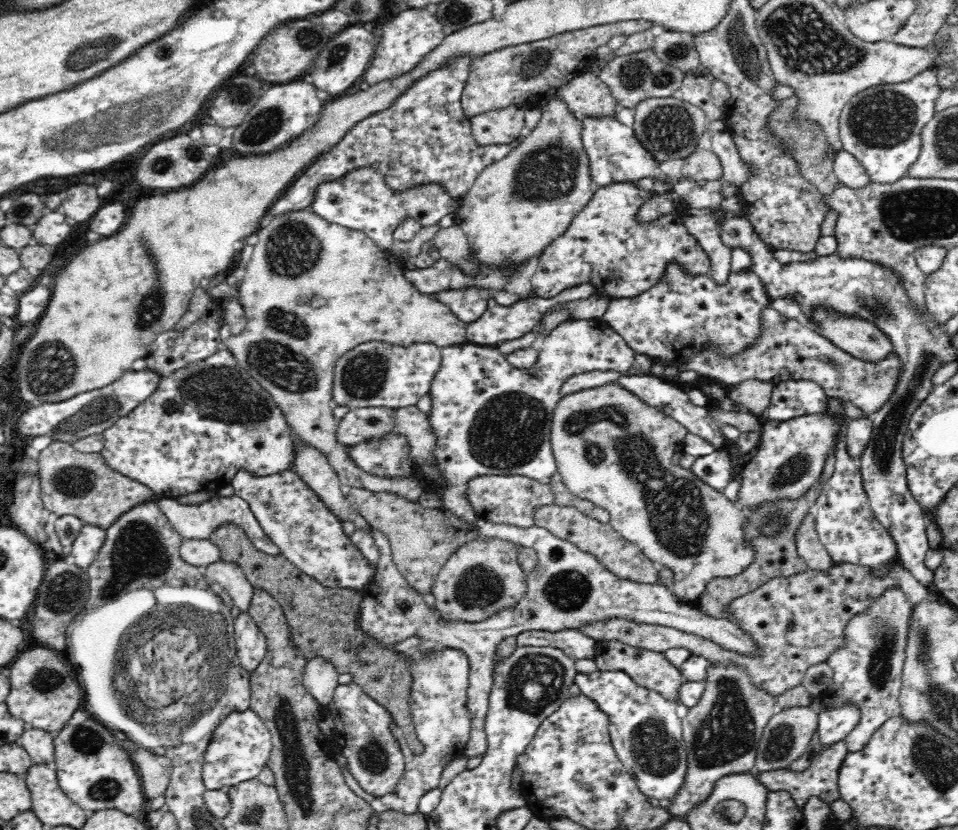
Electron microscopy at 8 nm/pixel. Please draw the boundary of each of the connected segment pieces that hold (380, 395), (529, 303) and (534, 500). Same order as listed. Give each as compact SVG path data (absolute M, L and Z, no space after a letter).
M370 341L359 344L344 353L336 363L333 378L333 404L345 404L351 408L388 407L391 409L415 405L422 396L429 394L432 380L442 360L442 351L432 343L414 343L407 347Z
M584 282L584 284L578 284L578 286L565 288L560 294L549 299L542 298L535 294L534 296L525 295L524 298L518 298L518 300L516 300L514 304L510 304L510 306L504 306L497 302L492 304L492 302L490 302L490 304L487 304L486 310L484 310L482 316L480 316L478 320L467 323L467 340L477 345L494 346L499 342L522 338L522 336L528 334L528 332L539 323L544 314L549 312L556 304L585 299L596 293L596 291L594 284L591 282Z
M496 475L474 478L468 482L469 503L474 506L478 519L520 528L534 525L536 509L554 503L553 493L547 481L536 481L523 475Z

